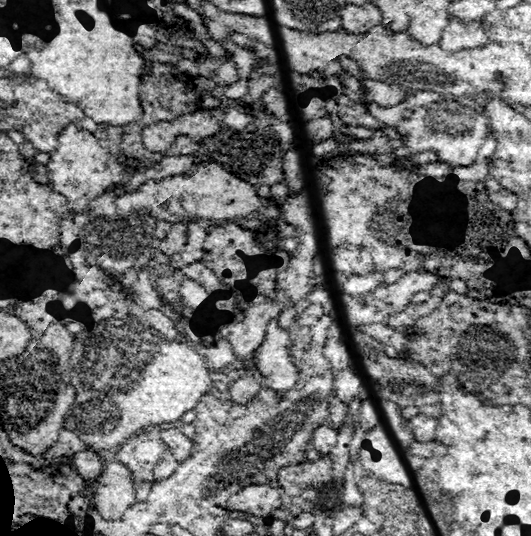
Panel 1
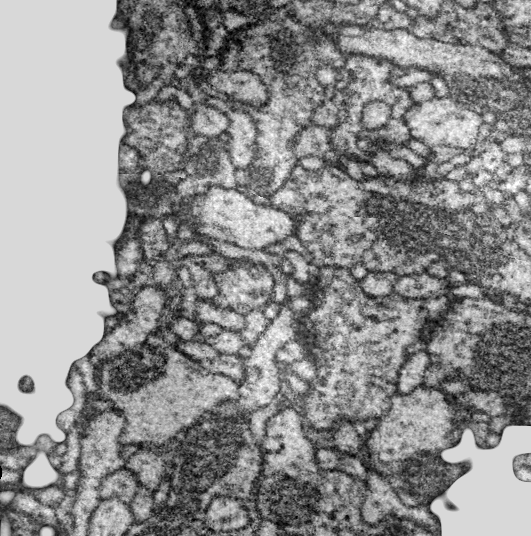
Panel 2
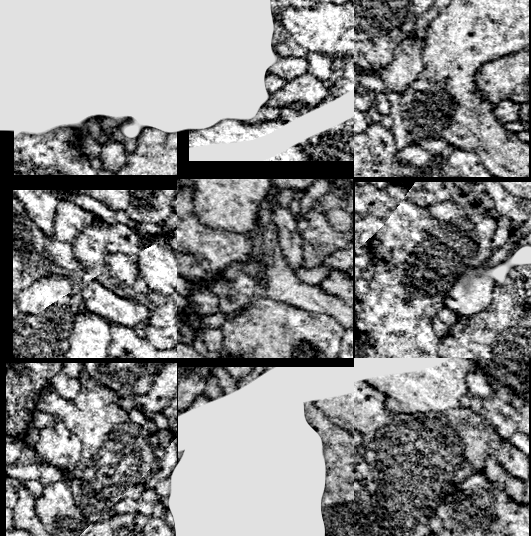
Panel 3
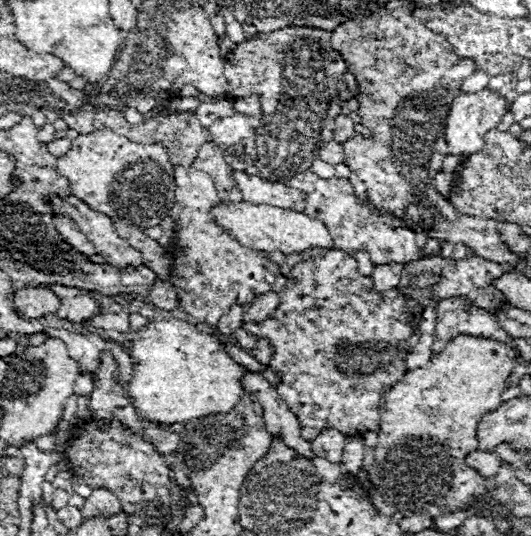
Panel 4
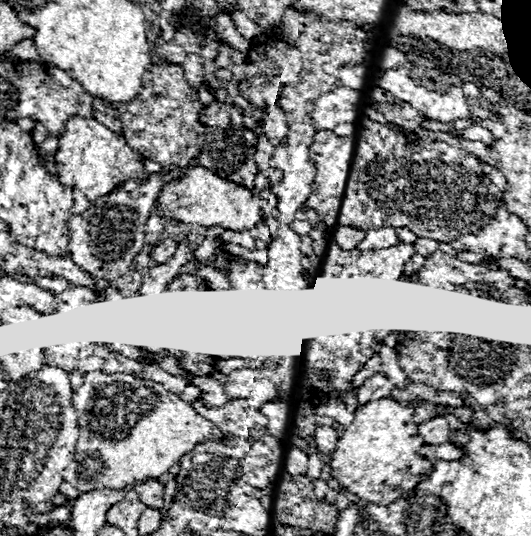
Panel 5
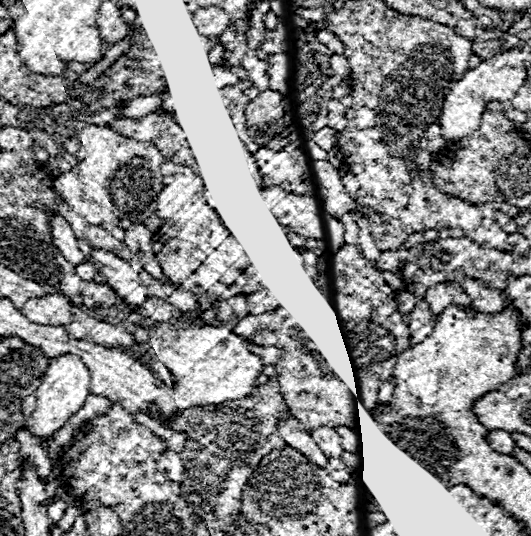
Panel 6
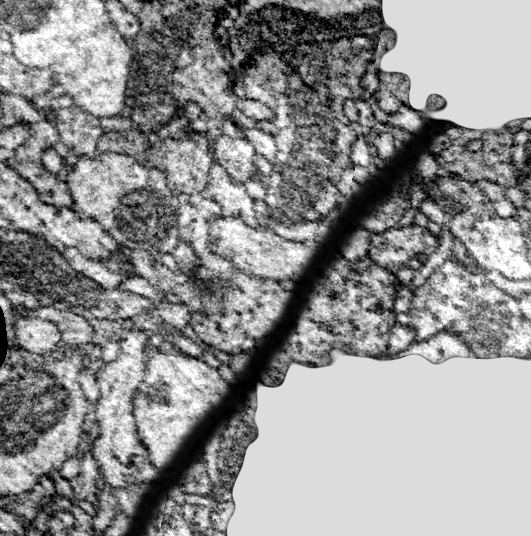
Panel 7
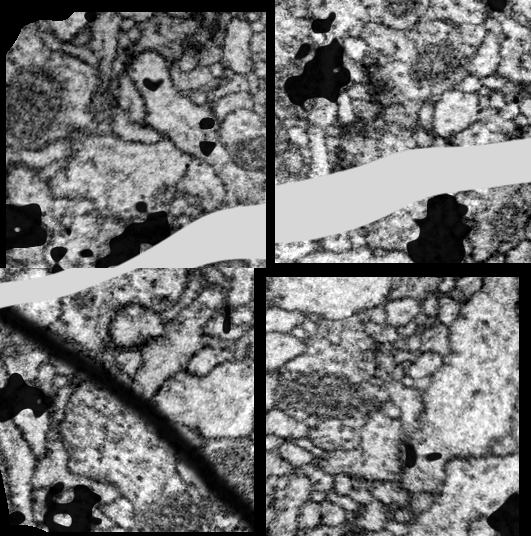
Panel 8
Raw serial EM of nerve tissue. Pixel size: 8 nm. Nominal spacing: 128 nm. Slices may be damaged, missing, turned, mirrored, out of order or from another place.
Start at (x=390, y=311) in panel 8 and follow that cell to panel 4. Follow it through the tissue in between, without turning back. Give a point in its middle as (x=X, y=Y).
(x=386, y=277)

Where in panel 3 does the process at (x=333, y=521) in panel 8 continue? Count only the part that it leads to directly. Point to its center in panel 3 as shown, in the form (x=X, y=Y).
(x=356, y=122)

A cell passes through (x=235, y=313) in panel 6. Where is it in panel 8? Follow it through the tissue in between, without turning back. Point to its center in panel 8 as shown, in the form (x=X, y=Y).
(x=245, y=317)

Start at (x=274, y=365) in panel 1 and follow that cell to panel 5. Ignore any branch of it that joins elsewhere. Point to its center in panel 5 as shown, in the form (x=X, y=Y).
(x=287, y=504)

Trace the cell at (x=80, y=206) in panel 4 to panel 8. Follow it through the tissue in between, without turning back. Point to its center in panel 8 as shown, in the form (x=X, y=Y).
(x=136, y=327)

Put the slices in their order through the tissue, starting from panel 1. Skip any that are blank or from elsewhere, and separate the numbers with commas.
1, 5, 2, 7, 4, 6, 3, 8

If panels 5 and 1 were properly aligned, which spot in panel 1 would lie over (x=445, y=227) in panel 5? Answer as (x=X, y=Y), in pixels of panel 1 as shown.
(x=451, y=263)

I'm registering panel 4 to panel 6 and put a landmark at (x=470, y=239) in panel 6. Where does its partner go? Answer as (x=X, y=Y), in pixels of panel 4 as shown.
(x=474, y=258)

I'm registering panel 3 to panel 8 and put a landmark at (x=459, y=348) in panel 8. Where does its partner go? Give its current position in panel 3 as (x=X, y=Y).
(x=150, y=140)

